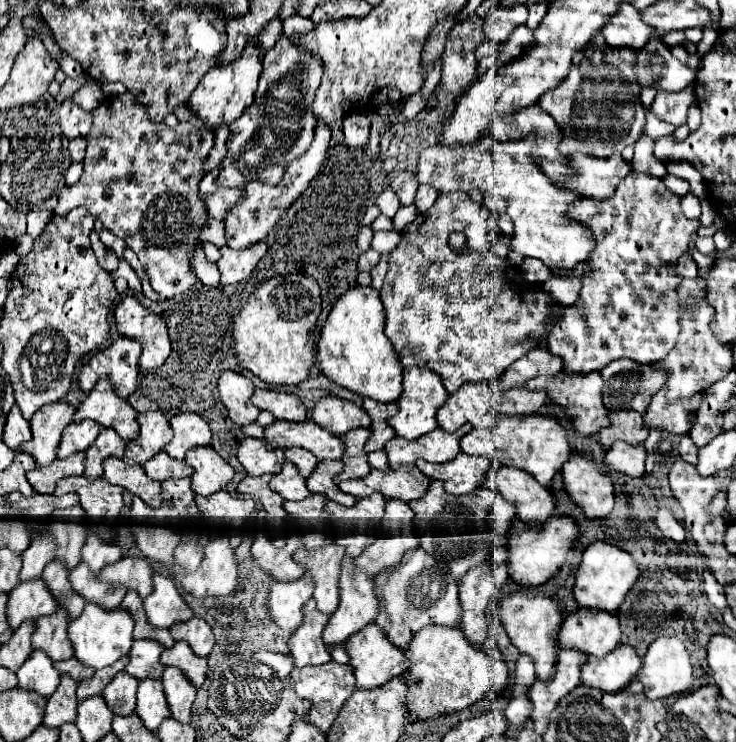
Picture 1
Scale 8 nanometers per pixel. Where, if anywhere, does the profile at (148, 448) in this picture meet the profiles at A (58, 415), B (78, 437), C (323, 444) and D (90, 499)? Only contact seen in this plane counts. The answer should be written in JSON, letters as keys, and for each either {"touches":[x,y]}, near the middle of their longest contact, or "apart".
{"A":"apart","B":"apart","C":"apart","D":"apart"}

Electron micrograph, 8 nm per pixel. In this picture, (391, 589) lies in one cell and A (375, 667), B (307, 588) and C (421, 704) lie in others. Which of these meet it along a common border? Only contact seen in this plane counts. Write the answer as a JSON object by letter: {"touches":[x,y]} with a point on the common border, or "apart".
{"A":{"touches":[387,635]},"B":"apart","C":{"touches":[428,625]}}

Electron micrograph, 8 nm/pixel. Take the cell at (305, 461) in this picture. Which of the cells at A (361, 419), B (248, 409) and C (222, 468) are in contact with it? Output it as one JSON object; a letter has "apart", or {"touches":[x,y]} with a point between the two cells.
{"A":"apart","B":"apart","C":"apart"}

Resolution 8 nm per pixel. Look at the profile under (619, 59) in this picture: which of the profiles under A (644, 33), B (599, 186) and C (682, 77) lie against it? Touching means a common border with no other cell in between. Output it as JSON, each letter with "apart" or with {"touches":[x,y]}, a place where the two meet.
{"A":{"touches":[620,46]},"B":{"touches":[593,155]},"C":{"touches":[636,70]}}

